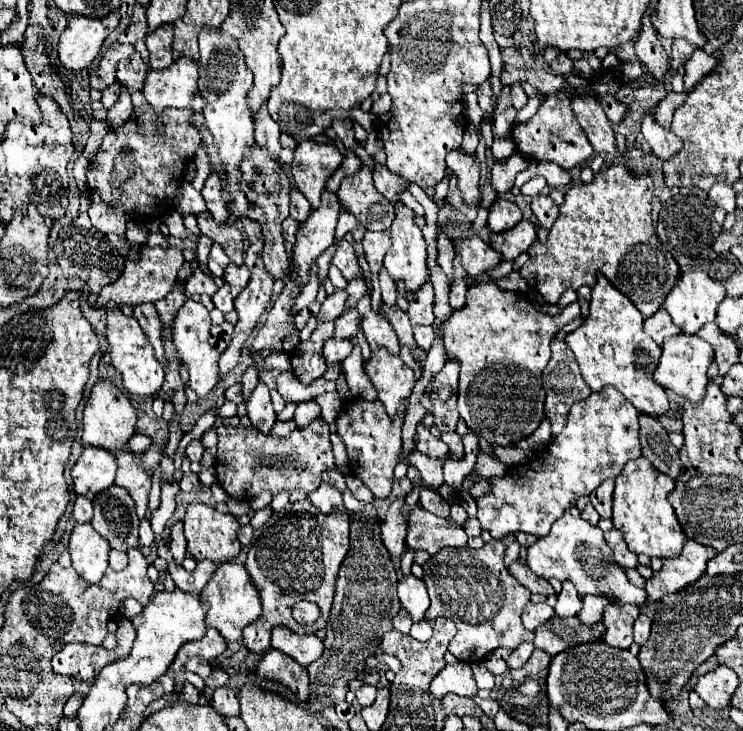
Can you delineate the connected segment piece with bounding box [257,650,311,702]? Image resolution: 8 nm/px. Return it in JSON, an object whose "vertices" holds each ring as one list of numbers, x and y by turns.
{"vertices":[[269,650,257,666,257,676,265,680,275,680,289,690,293,690,301,702,309,700,309,674,299,662,293,662,287,654,279,650]]}

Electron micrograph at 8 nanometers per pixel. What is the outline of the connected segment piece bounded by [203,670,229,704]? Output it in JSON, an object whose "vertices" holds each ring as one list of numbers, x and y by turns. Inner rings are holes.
{"vertices":[[213,670,213,672,209,674,209,678,205,680,205,688,203,688,203,696,207,698,209,704,213,704,213,692,215,692,215,688,225,686,225,684,229,684,229,674,227,674,227,672,223,672,223,670]]}

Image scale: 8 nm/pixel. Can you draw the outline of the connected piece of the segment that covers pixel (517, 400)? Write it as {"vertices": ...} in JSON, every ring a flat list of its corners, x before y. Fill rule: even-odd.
{"vertices":[[491,280,479,282,467,290,465,308,455,310,453,316,445,322,443,344,445,344,447,354,453,360,457,360,461,366,457,410,471,432,475,432,477,436,485,438,491,444,507,446,507,444,519,444,523,438,527,438,541,424,543,400,545,400,541,374,551,358,549,344,555,338,555,334,565,324,575,320,579,314,581,314,581,310,579,310,577,302,569,304,557,316,541,314,531,306,531,302,525,296,501,290]]}

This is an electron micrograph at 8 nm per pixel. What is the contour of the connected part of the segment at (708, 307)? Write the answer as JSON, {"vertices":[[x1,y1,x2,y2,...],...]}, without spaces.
{"vertices":[[687,270,687,272,681,274,677,286,669,292,669,296,665,300,665,310,671,314,673,322,681,328,683,334,695,334,707,322,713,322,715,320,717,306,721,304,723,298,725,298,725,286,721,286,715,280,711,280,707,272]]}

